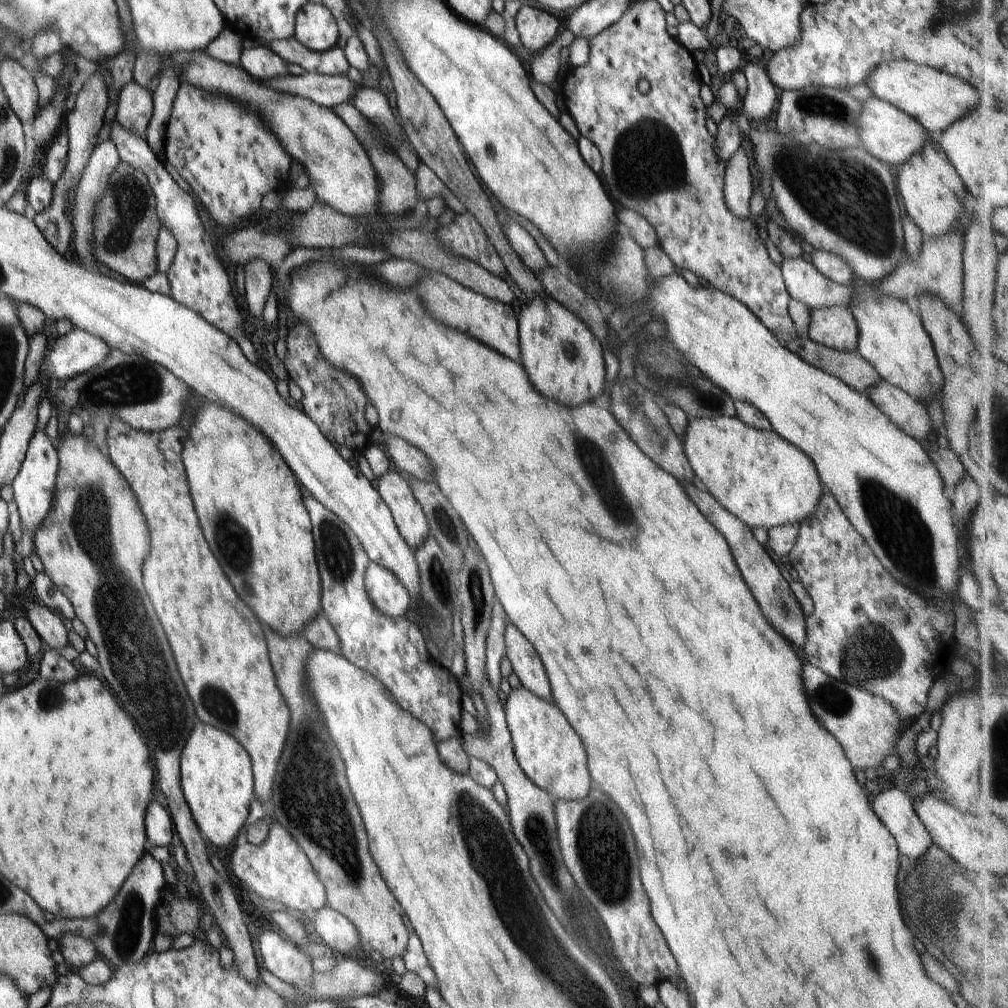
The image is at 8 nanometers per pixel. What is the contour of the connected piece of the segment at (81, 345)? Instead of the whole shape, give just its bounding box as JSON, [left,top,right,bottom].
[40,327,112,380]

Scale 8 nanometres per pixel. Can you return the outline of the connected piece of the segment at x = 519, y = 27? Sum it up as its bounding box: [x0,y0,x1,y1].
[515,5,559,54]

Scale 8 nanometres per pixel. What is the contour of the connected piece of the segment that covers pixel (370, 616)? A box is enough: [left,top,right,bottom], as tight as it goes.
[304,496,463,744]

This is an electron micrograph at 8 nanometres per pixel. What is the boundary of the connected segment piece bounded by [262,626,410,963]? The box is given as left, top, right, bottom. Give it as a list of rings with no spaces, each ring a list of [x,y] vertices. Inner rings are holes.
[[[262,626],[262,630],[266,630],[276,684],[291,712],[286,746],[274,773],[270,800],[264,807],[308,857],[324,885],[327,905],[354,924],[359,932],[360,948],[378,950],[388,963],[403,955],[410,932],[402,921],[401,904],[384,884],[378,866],[370,858],[368,836],[348,788],[342,758],[311,691],[306,665],[313,646],[303,632],[283,637],[268,626]]]

